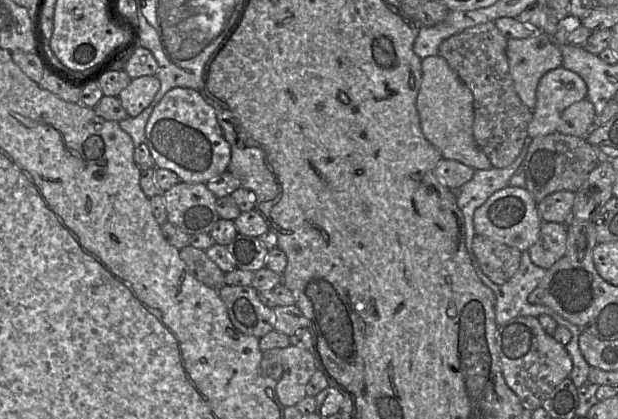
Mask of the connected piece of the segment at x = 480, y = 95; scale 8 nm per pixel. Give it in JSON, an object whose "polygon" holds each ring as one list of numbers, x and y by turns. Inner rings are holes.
{"polygon":[[486,22,463,30,444,40,438,50,459,79,470,89,473,95,473,136,477,146,483,151,494,168,509,166,519,155,528,136,528,126,532,119,532,110,525,106,517,95,509,72,506,57,507,38,495,26]]}

